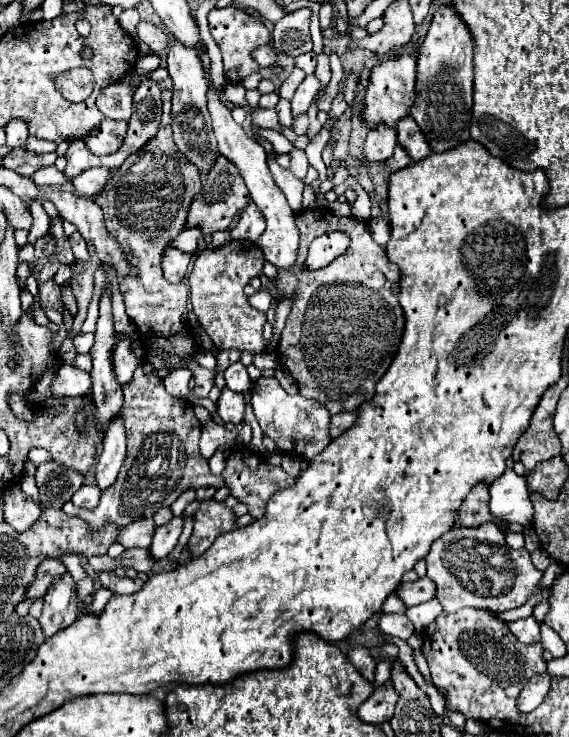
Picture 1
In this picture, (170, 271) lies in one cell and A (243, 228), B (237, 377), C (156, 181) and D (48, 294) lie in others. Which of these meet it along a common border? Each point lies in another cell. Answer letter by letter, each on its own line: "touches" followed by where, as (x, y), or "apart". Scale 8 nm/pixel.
A: apart
B: apart
C: touches (162, 271)
D: apart

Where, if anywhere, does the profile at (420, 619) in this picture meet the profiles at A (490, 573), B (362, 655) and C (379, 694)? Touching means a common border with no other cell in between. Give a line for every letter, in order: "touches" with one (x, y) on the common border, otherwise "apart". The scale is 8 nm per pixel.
A: touches (440, 603)
B: apart
C: apart

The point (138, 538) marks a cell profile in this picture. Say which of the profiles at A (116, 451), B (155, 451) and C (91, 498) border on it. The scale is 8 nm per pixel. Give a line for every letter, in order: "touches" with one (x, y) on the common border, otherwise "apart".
A: apart
B: touches (136, 521)
C: apart

